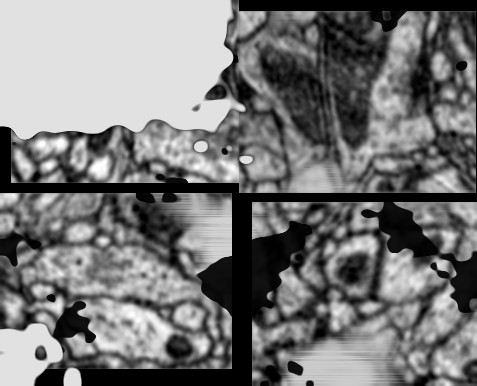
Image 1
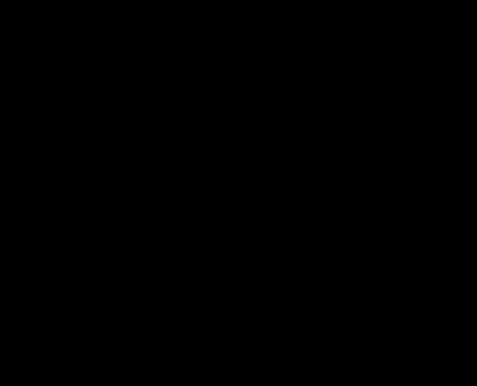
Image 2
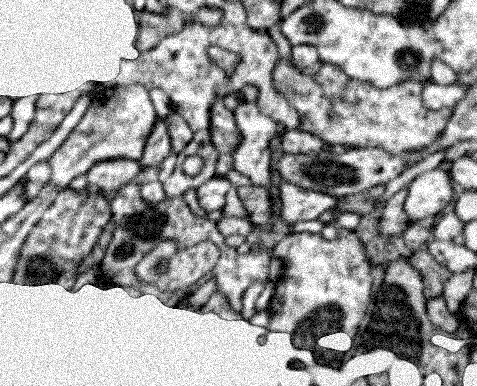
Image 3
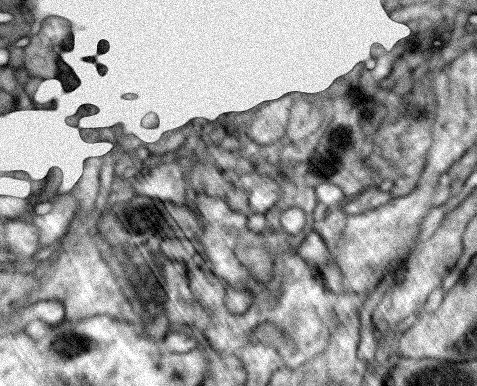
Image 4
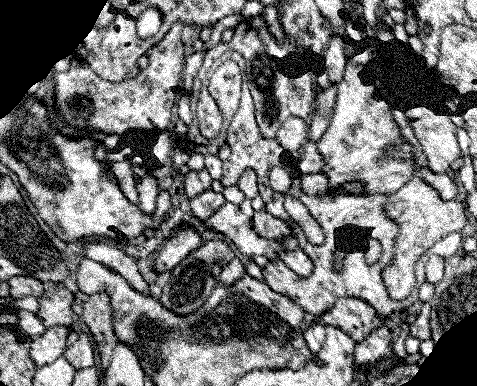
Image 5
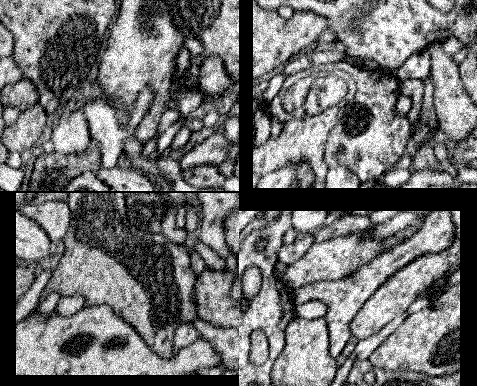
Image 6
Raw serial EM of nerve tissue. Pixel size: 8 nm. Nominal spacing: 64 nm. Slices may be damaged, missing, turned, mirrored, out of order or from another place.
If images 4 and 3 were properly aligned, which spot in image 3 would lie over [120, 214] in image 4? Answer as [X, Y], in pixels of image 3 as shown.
[364, 183]

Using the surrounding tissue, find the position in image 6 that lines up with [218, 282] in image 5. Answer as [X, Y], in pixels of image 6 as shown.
[165, 232]

